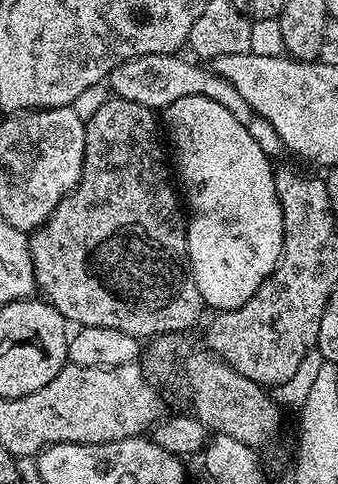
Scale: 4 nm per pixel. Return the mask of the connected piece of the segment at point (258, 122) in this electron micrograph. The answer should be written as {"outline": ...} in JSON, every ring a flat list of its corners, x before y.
{"outline":[[174,54,143,55,124,59,122,65,118,65,109,73,106,87,112,90,109,92,117,99,134,101,138,105,146,105,153,109,174,105,174,101,179,101,181,97,210,97,210,101,218,101,218,105,230,109,230,113,234,113,234,117,238,117,238,121,246,125,250,137,258,141,258,145,268,156,276,157,279,151,285,150,284,142,278,137,278,133,274,133,274,125,270,125,270,121,266,121,259,113,252,111,250,105,242,101,238,89,234,89,234,85,226,81,226,77,222,77,203,62,180,58,179,54]]}

